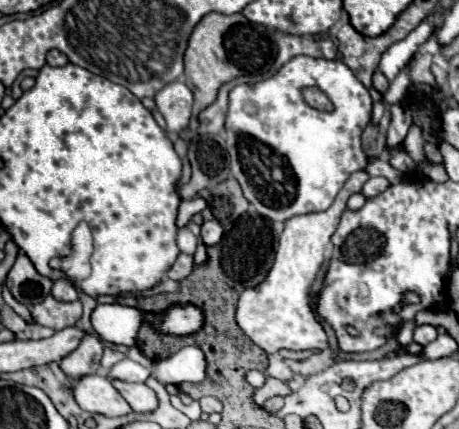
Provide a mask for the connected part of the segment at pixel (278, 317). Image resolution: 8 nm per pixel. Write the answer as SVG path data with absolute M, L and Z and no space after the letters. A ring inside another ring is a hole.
M366 171L352 173L340 189L336 201L326 211L288 219L278 239L270 273L258 287L248 287L240 295L236 321L242 331L266 353L278 353L280 349L328 349L328 335L322 323L316 319L310 287L324 263L324 249L340 223L348 197L358 193L366 179Z

